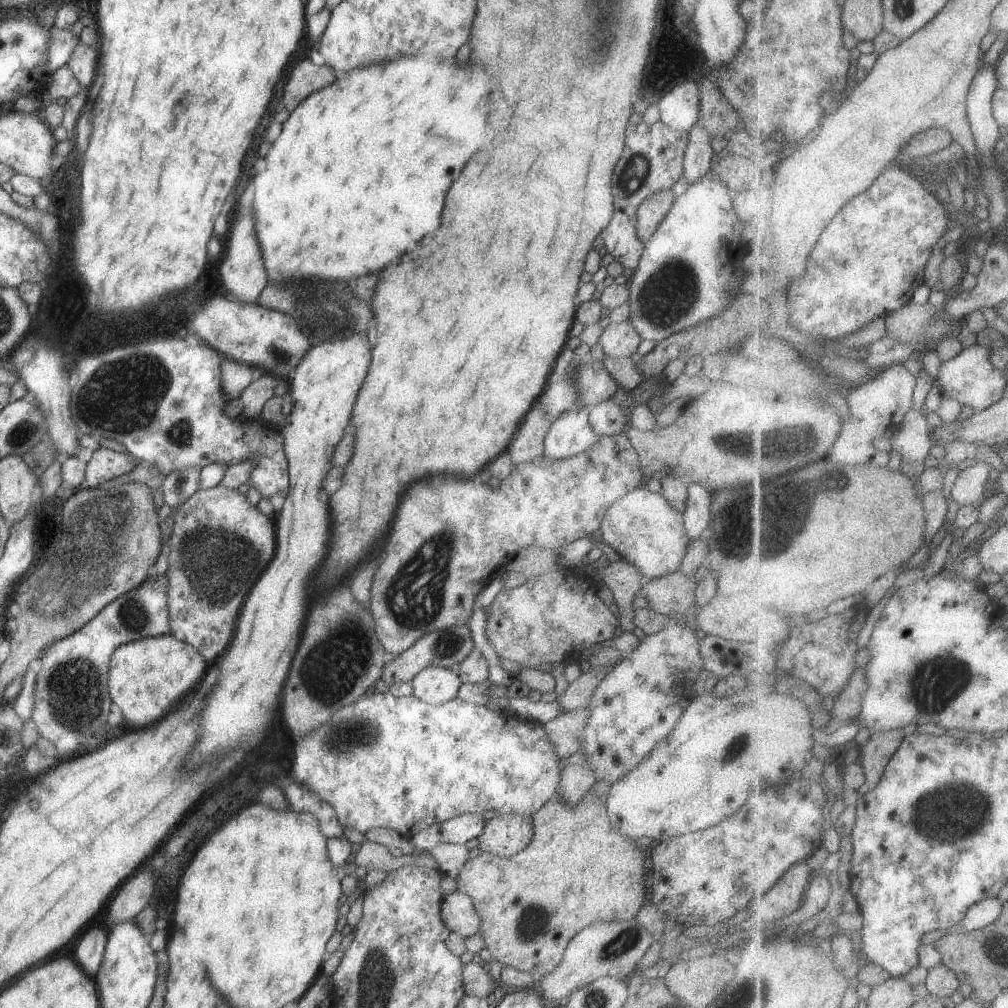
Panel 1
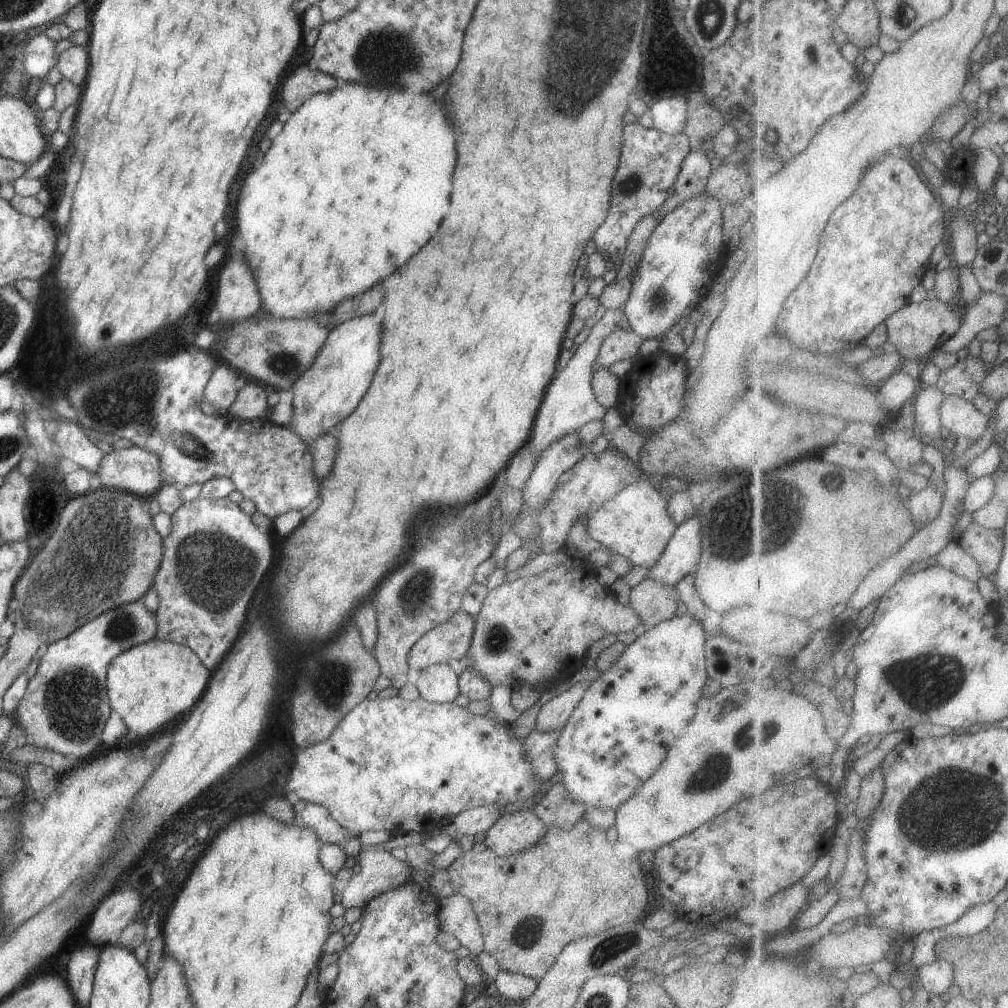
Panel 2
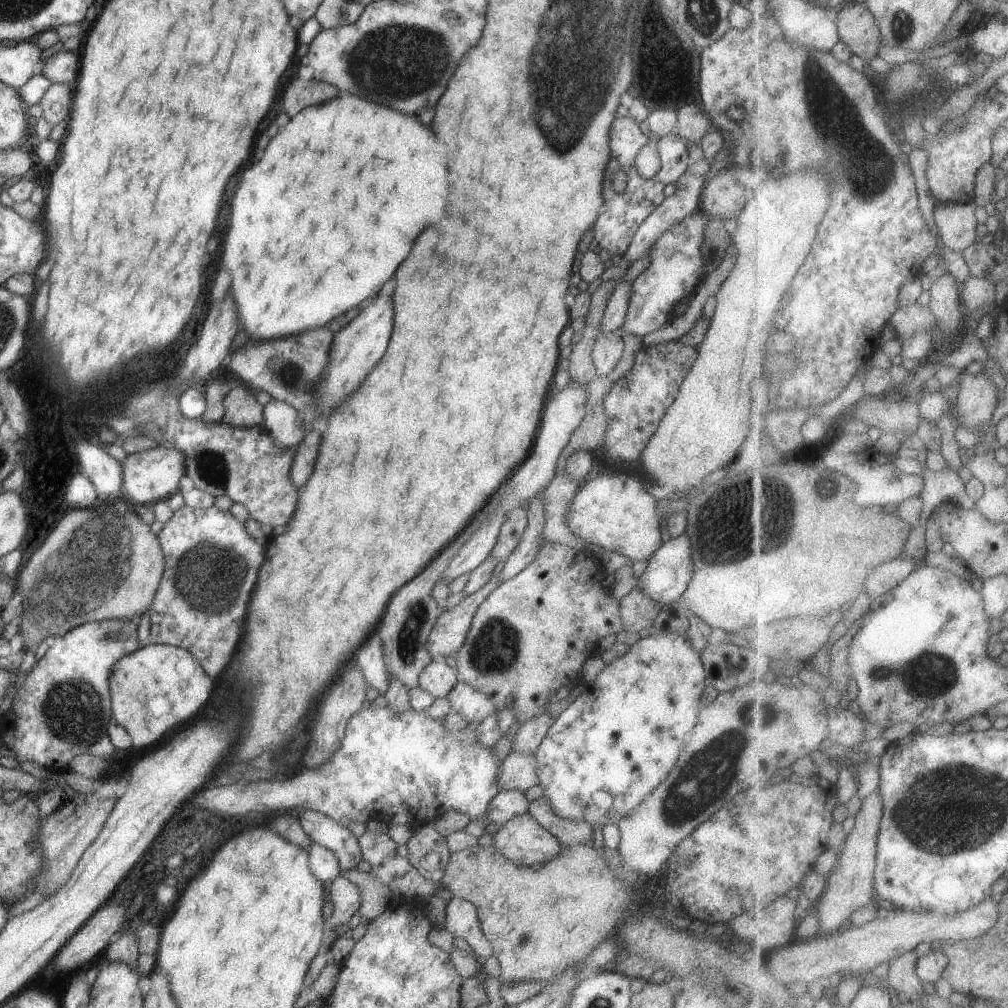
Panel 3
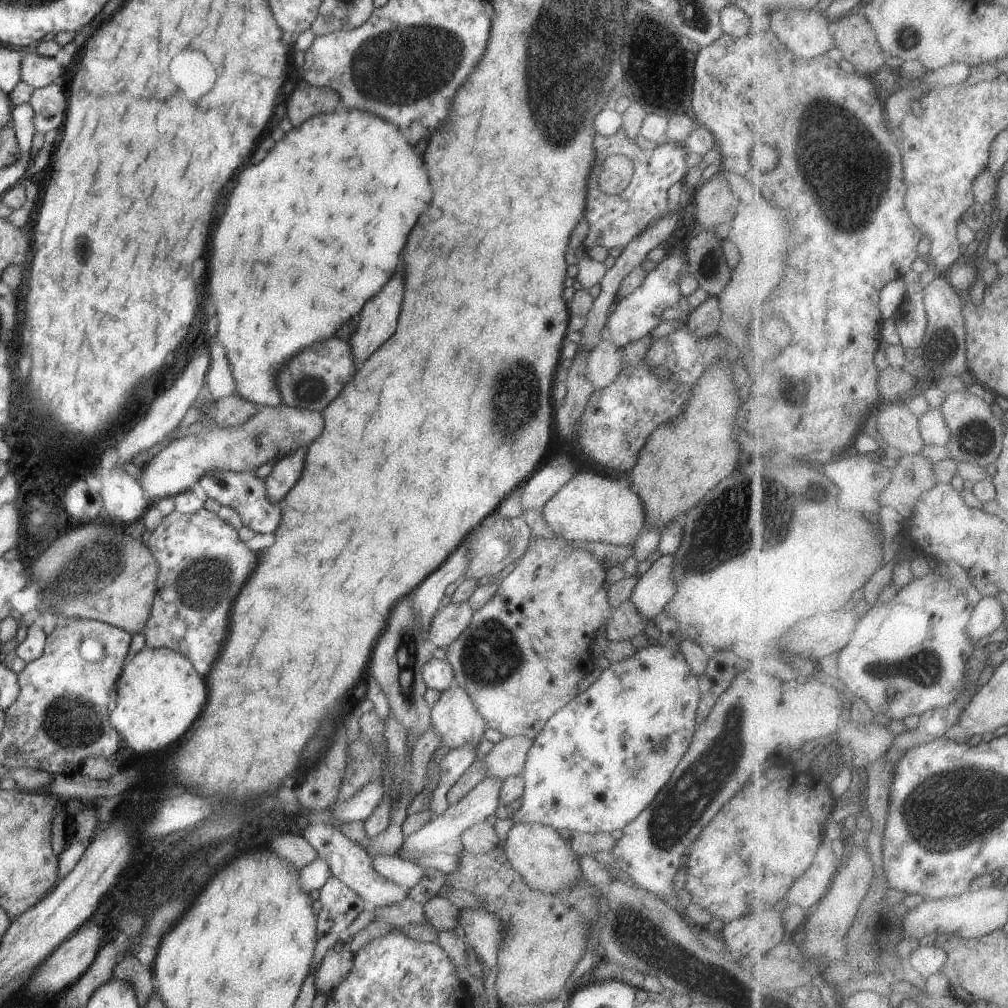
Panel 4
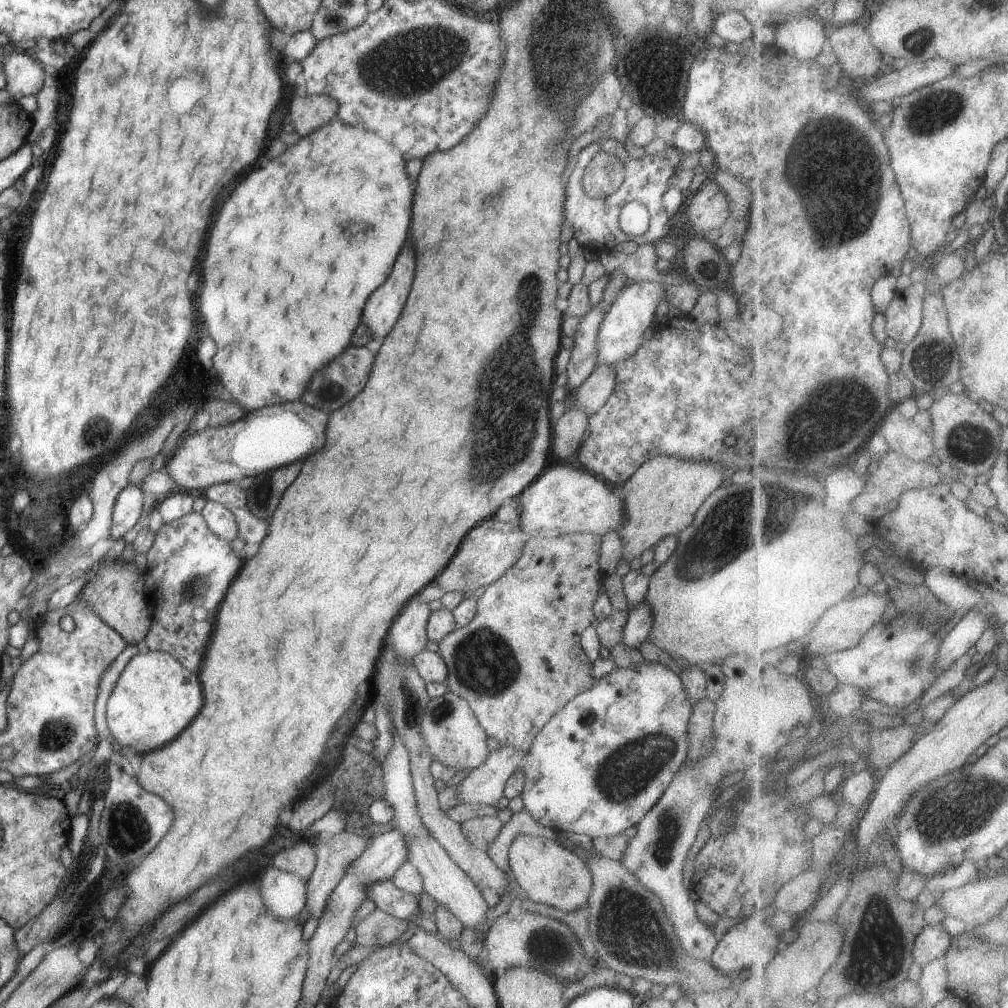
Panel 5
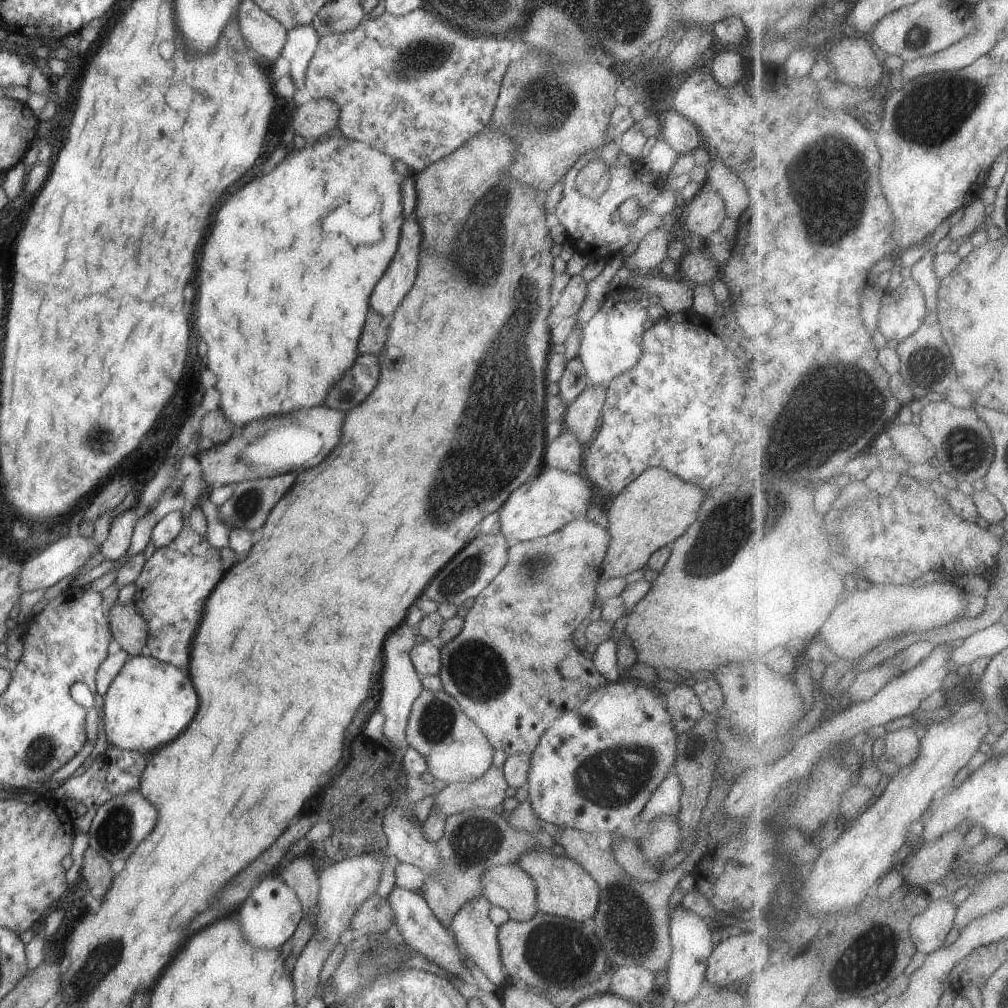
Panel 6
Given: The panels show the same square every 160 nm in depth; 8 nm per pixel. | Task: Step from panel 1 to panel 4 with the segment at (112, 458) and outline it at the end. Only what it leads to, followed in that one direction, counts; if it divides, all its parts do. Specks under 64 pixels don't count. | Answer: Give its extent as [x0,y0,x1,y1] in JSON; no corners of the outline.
[138,405,322,502]

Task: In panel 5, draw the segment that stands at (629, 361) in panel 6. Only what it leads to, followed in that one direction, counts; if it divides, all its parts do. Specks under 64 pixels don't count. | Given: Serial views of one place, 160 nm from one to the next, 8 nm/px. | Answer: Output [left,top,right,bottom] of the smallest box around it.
[597,282,667,366]

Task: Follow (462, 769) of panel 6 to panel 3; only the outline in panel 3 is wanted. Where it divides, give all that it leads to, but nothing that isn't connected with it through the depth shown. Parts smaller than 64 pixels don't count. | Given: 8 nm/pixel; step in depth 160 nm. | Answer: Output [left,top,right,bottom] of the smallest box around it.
[447,679,498,726]

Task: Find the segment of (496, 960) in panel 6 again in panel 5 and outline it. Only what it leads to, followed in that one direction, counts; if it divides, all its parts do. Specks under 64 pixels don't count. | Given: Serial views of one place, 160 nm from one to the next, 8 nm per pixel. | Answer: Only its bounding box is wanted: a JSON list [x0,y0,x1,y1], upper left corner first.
[382,591,489,946]

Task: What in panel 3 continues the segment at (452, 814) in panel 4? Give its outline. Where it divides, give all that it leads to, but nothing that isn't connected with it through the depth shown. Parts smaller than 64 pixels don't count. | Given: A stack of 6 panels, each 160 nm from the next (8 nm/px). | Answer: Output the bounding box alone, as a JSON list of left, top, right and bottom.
[497,752,539,793]

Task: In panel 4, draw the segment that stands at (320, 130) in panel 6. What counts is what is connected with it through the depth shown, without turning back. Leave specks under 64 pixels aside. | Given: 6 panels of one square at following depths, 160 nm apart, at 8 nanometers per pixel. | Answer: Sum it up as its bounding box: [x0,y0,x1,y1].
[288,79,340,126]

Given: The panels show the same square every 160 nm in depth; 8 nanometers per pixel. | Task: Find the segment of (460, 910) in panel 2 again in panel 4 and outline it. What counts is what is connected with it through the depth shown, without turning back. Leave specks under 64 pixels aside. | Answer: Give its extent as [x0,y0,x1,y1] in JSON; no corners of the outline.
[459,907,506,966]

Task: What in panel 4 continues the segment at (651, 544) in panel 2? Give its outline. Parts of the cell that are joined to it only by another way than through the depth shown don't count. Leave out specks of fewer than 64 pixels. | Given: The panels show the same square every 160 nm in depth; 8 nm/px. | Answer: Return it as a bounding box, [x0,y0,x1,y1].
[542,470,648,546]

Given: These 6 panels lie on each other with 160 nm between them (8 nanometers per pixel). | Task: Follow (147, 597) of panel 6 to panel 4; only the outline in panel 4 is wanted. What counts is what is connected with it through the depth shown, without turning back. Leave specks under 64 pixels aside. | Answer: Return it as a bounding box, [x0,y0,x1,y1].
[143,509,256,676]

